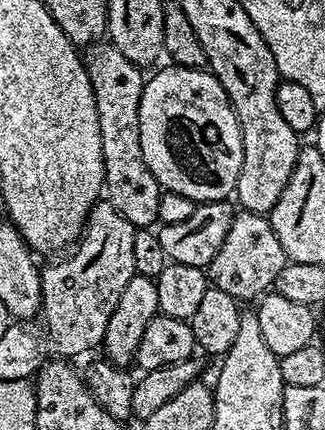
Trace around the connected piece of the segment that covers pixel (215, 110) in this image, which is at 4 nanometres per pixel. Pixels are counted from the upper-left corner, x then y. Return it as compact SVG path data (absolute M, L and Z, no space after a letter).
M168 64L152 79L143 83L140 91L138 124L142 140L142 156L146 156L146 168L154 172L154 180L164 190L178 192L197 204L223 202L233 197L238 172L242 168L242 132L236 119L228 93L207 68Z

